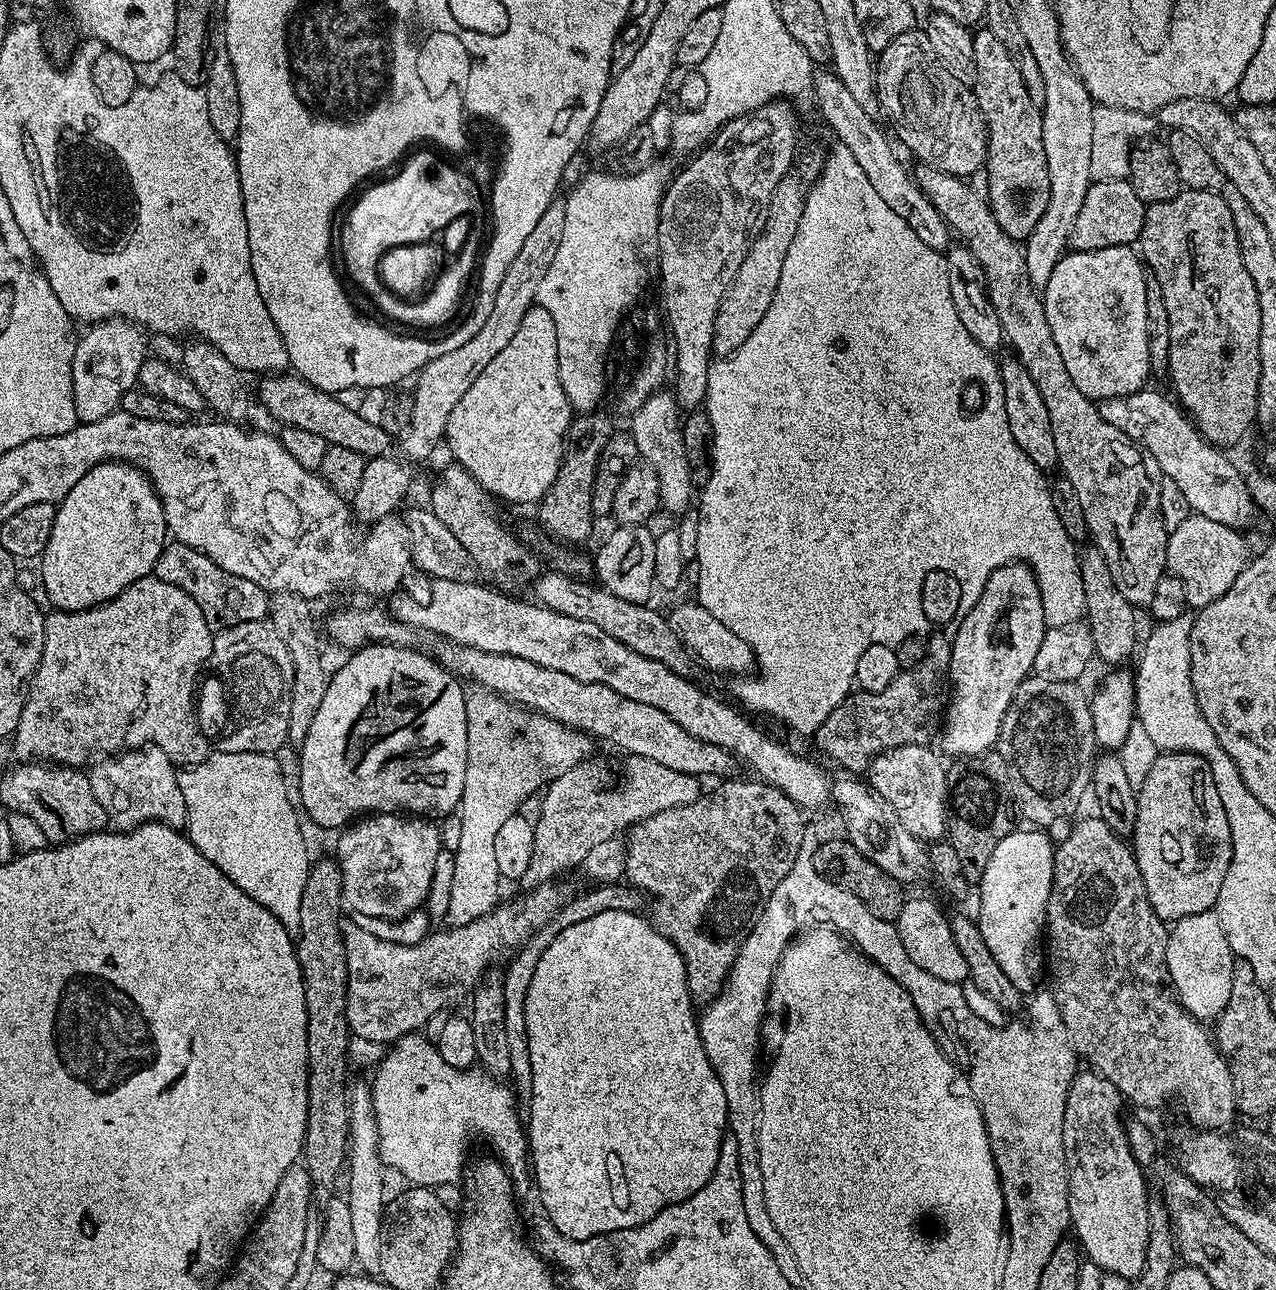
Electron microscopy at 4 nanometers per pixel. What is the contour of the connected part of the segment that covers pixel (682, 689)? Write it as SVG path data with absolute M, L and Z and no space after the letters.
M433 579L428 604L412 596L396 594L391 597L390 611L421 633L442 636L462 647L476 647L495 655L517 656L540 667L561 671L584 683L601 683L618 694L637 702L646 703L668 714L688 734L725 748L741 761L752 764L757 777L765 784L773 784L786 794L801 810L820 808L829 803L832 780L812 760L791 752L760 728L755 728L739 707L719 704L708 692L691 684L688 676L679 676L662 662L654 662L632 648L627 648L618 638L610 638L602 626L570 618L535 602L527 604L507 596L507 591L497 590L487 583L446 582Z

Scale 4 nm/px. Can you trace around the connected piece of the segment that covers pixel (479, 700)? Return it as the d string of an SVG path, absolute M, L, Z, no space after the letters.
M485 690L469 691L466 702L466 782L462 790L458 817L460 829L456 832L456 853L452 856L452 877L448 880L449 925L469 924L501 903L500 884L502 877L494 855L494 842L498 829L506 818L517 815L520 803L527 796L535 797L551 780L566 774L574 766L593 755L593 737L586 732L576 731L540 712L529 711L504 696Z

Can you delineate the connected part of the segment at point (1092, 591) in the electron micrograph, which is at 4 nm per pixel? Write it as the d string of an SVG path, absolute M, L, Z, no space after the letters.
M1088 546L1088 549L1079 553L1080 573L1082 574L1082 590L1086 594L1086 623L1088 629L1092 632L1092 641L1096 647L1096 656L1104 659L1106 663L1112 664L1108 666L1120 666L1128 660L1138 648L1138 636L1136 640L1136 612L1137 605L1131 604L1126 598L1126 594L1122 594L1122 590L1118 586L1118 582L1114 582L1114 574L1110 574L1110 566L1106 562L1106 558L1101 554L1099 548Z

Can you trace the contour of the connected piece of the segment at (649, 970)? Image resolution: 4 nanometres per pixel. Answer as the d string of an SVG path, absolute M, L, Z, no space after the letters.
M608 910L577 922L562 930L539 959L525 1000L525 1034L528 1035L533 1075L533 1096L526 1109L526 1131L530 1172L534 1177L534 1188L540 1191L543 1215L558 1228L565 1241L575 1242L594 1238L598 1234L642 1226L663 1208L698 1194L698 1190L710 1182L718 1166L720 1147L728 1132L728 1107L722 1082L718 1082L718 1074L714 1074L714 1066L710 1066L710 1058L706 1058L698 1012L692 1009L692 1004L694 997L688 989L684 955L656 929L655 924L634 912Z

